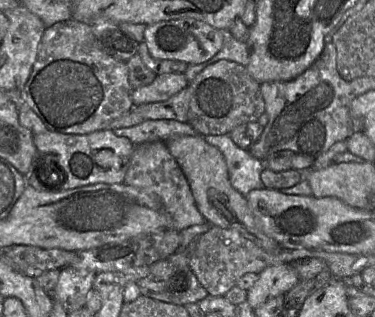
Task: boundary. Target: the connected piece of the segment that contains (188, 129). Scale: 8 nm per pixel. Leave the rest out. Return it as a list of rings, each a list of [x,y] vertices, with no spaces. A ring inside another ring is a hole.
[[[171,119],[145,120],[131,127],[117,128],[113,132],[117,136],[127,137],[134,145],[158,140],[166,142],[169,138],[178,135],[198,135],[188,122]]]

